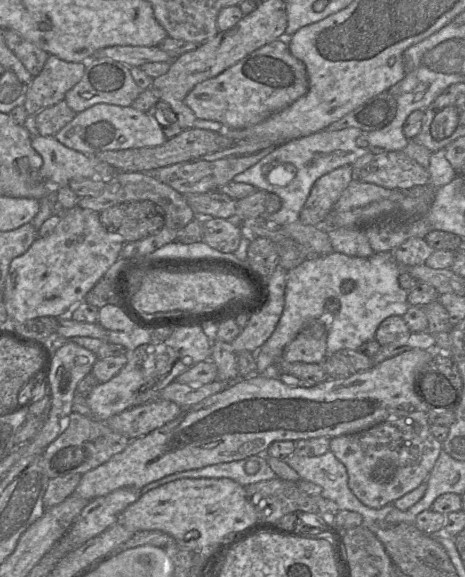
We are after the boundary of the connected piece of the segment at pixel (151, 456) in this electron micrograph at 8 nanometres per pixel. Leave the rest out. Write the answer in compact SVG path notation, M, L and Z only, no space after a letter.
M434 350L406 351L374 364L366 371L355 372L345 379L328 379L307 388L291 387L279 380L278 365L266 375L238 379L223 391L189 408L183 408L175 420L161 428L131 440L122 452L83 474L72 495L93 500L122 488L141 490L151 482L178 472L265 454L269 446L276 441L296 442L318 437L334 438L354 434L387 421L395 415L421 410L422 402L414 391L414 379L420 368L432 359L433 354Z

